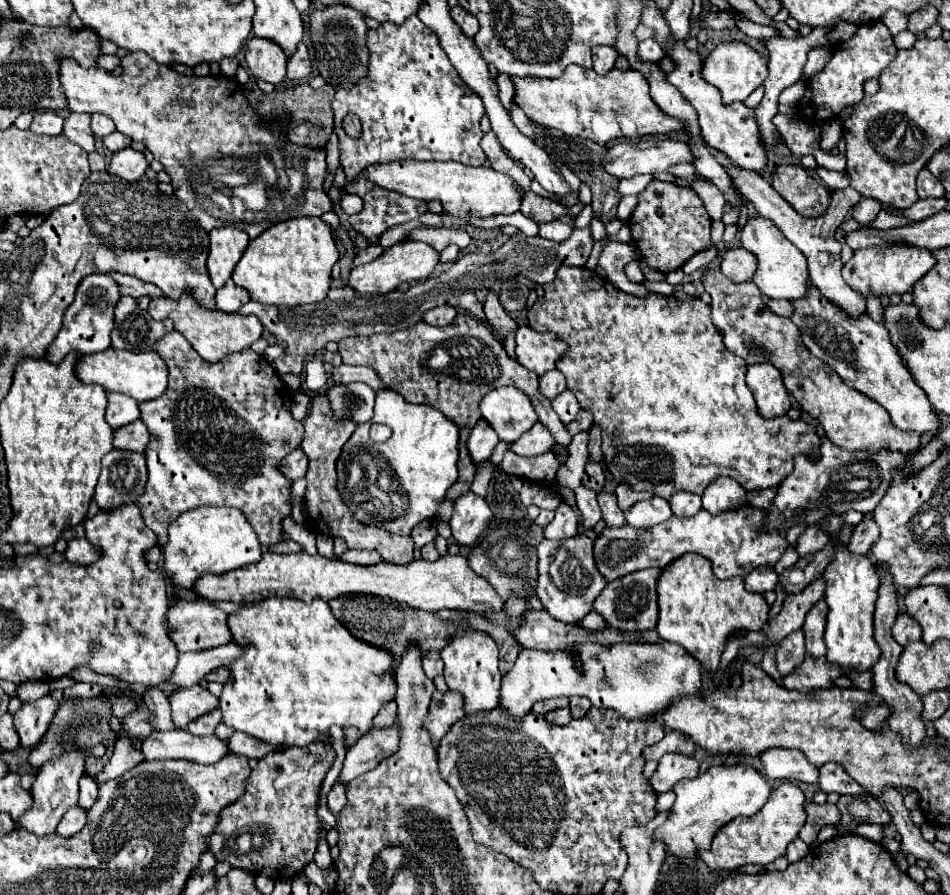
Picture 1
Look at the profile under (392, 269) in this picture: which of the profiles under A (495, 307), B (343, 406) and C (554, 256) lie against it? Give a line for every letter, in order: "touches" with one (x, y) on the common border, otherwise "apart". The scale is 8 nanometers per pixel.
A: apart
B: apart
C: touches (385, 294)

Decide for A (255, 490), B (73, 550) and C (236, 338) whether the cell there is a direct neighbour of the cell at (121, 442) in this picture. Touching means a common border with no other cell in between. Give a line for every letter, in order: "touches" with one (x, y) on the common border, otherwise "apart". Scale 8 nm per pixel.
A: touches (147, 431)
B: apart
C: apart

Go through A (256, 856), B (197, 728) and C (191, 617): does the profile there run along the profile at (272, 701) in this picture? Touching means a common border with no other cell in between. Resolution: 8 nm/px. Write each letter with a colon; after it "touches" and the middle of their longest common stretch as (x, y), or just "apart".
A: touches (300, 746)
B: touches (221, 714)
C: touches (228, 628)

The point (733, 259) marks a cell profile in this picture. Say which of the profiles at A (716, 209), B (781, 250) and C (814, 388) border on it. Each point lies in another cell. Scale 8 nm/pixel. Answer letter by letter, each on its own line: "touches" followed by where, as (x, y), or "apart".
A: apart
B: touches (753, 257)
C: touches (730, 278)

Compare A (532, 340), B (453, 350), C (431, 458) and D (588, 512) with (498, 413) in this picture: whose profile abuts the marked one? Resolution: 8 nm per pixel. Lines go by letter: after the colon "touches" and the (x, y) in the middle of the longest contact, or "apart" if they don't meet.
A: apart
B: touches (529, 400)
C: apart
D: apart

